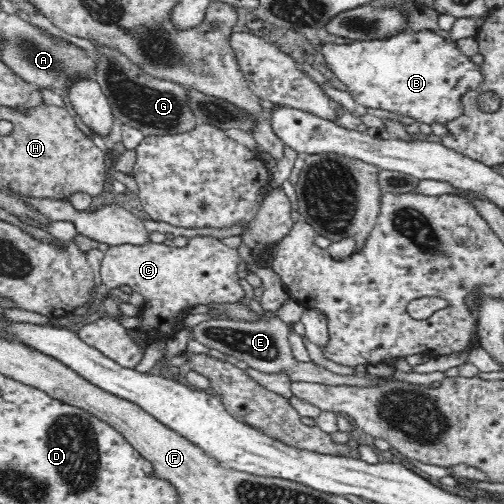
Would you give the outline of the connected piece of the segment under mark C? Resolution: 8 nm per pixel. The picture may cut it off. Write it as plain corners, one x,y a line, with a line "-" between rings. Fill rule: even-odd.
200,235
189,238
184,247
153,242
146,246
110,246
104,252
99,272
101,282
108,289
130,286
133,292
144,298
144,309
138,316
143,324
138,329
143,328
160,339
174,338
175,324
182,323
178,316
195,304
244,299
245,294
235,273
239,262
238,251
226,245
221,238

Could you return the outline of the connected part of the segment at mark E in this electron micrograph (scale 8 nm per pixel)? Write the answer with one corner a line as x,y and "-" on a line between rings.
272,318
268,322
236,322
235,320
224,320
224,319
210,319
193,326
193,335
194,338
202,343
206,348
215,348
220,352
226,354
226,356
232,356
240,362
245,362
250,368
258,370
258,372
264,372
264,374
284,374
287,376
290,382
310,382
312,384
325,384
330,386
340,386
340,385
369,385
370,383
377,383
382,379
386,378
377,378
375,381
370,381
366,379
364,374
356,374
354,376
342,376
331,371
328,371
325,367
318,367
311,363
310,361
303,362
298,361
294,354
292,353
292,346
288,343
288,330
289,326
277,320
277,318

